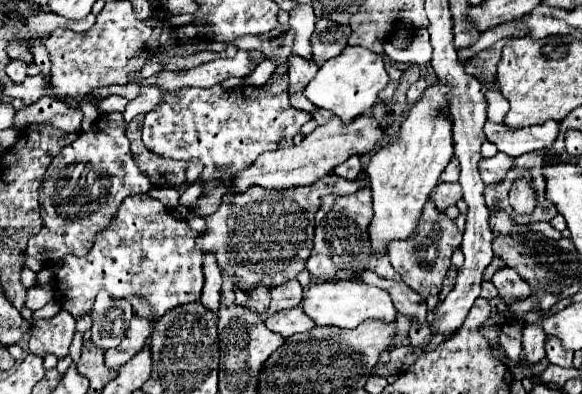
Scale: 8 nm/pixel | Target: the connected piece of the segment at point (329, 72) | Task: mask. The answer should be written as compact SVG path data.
M346 47L338 57L326 61L314 79L304 89L308 101L312 101L320 109L332 111L344 125L364 115L378 99L378 93L388 85L388 73L384 69L382 55L364 49L364 47Z

